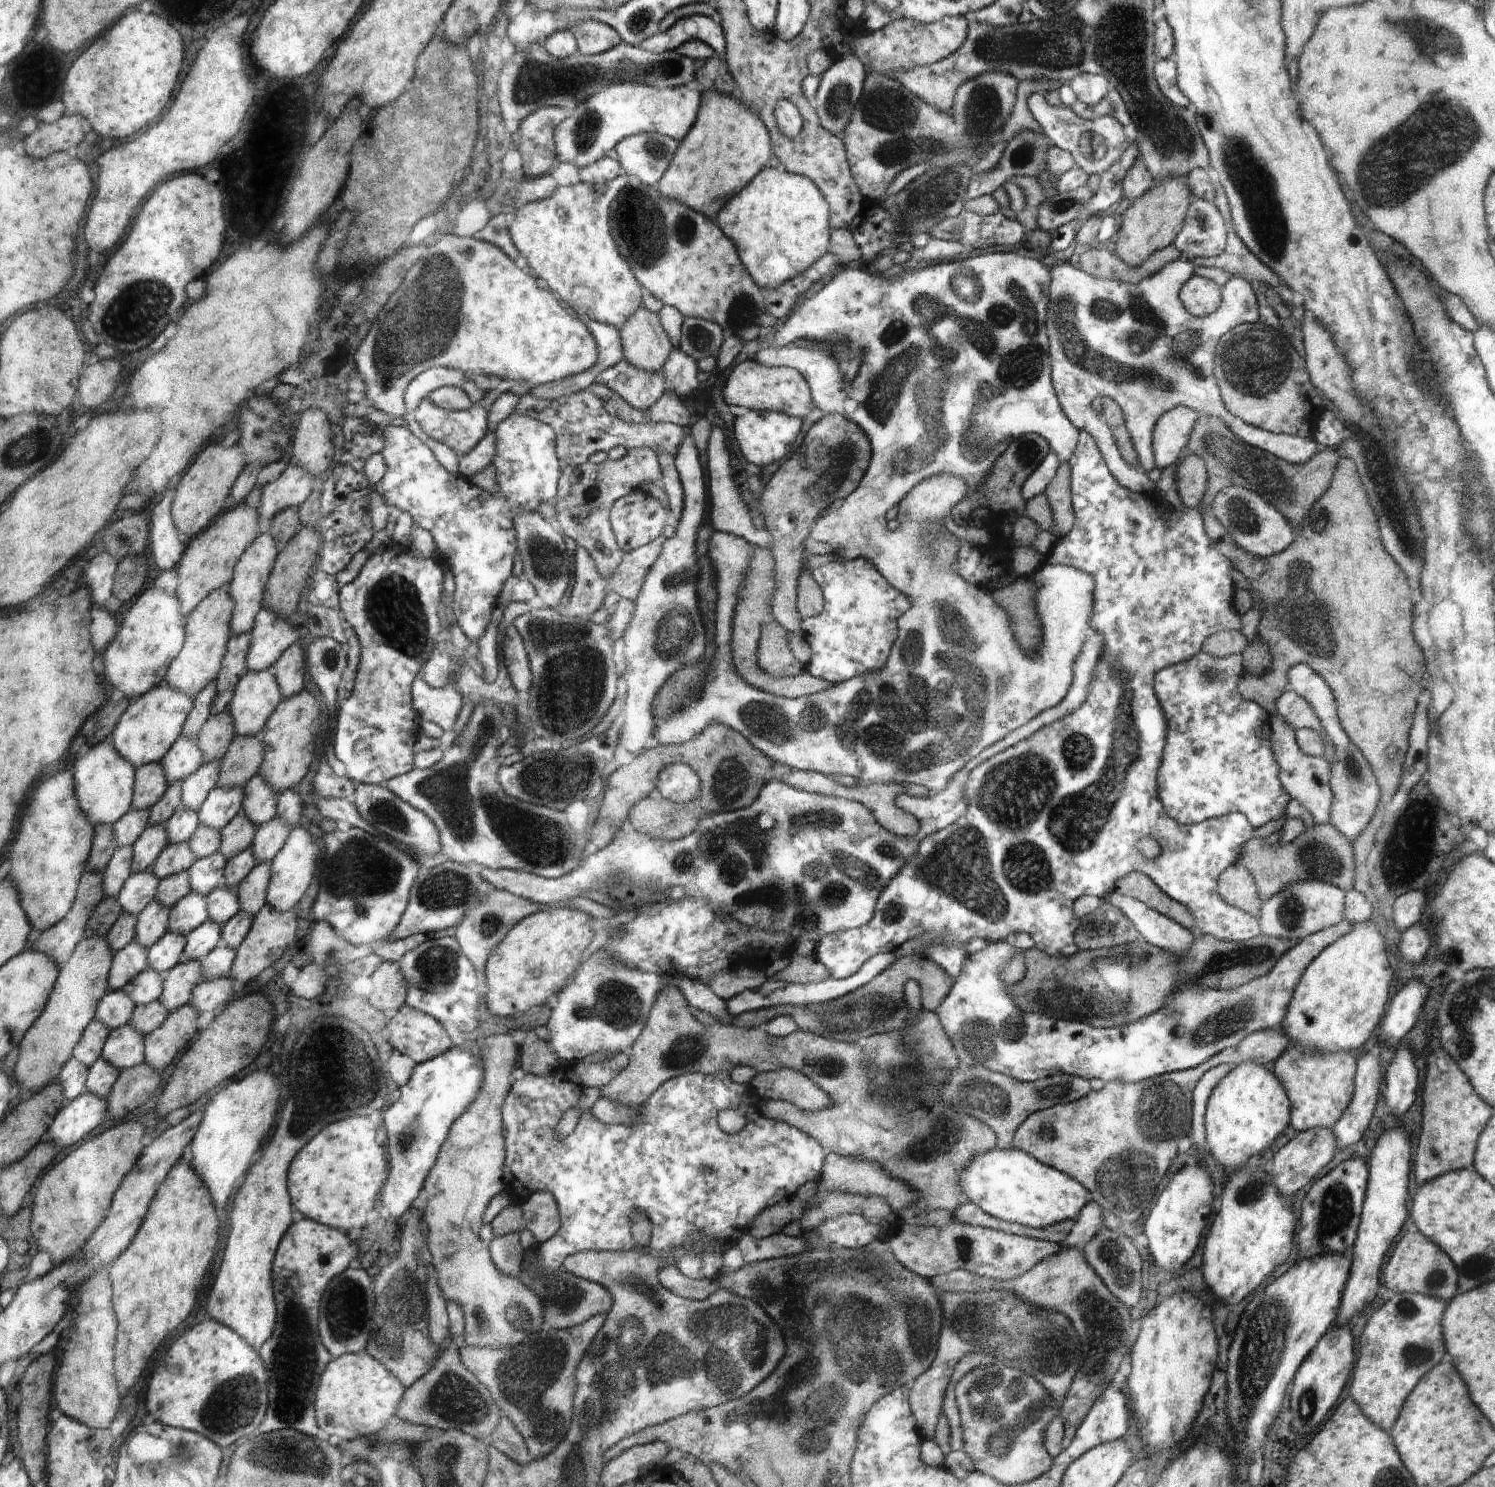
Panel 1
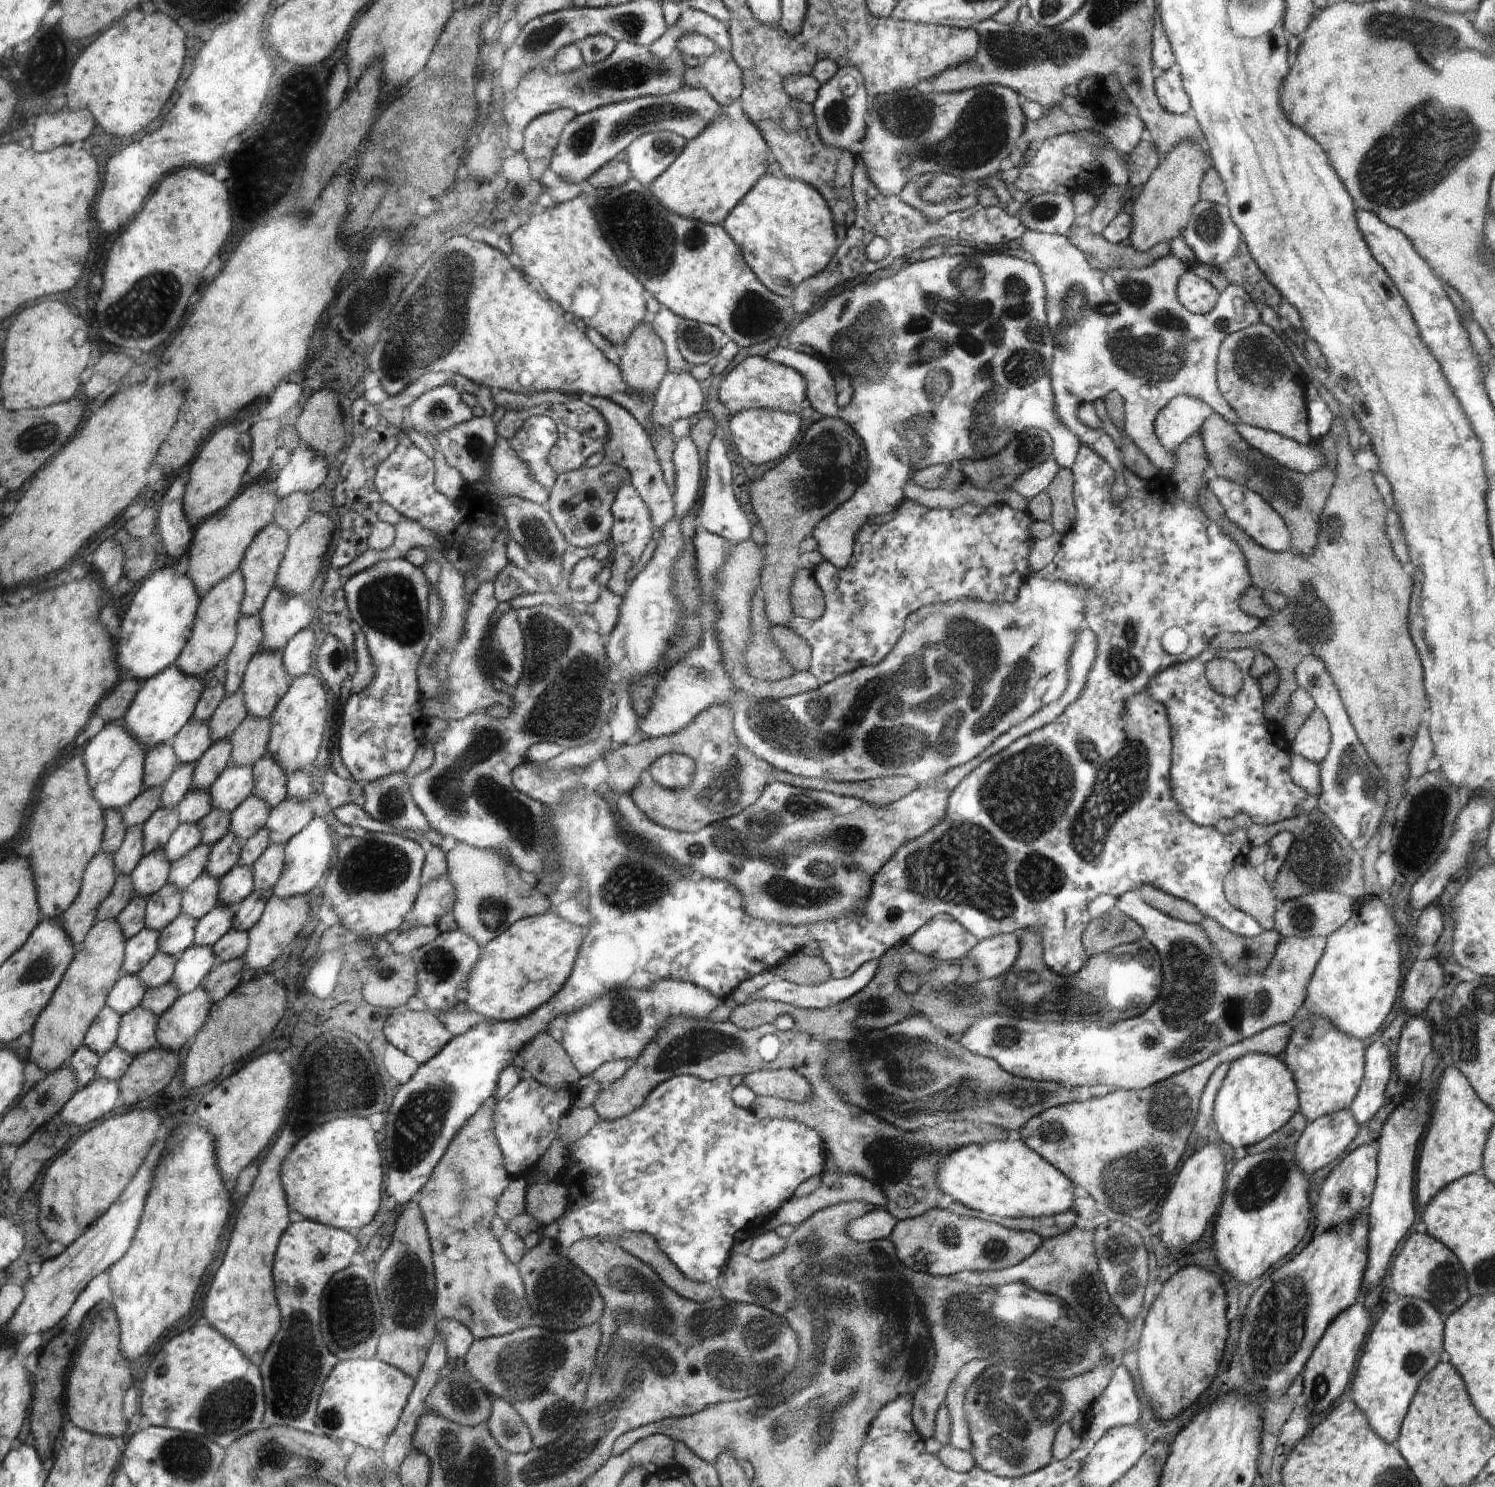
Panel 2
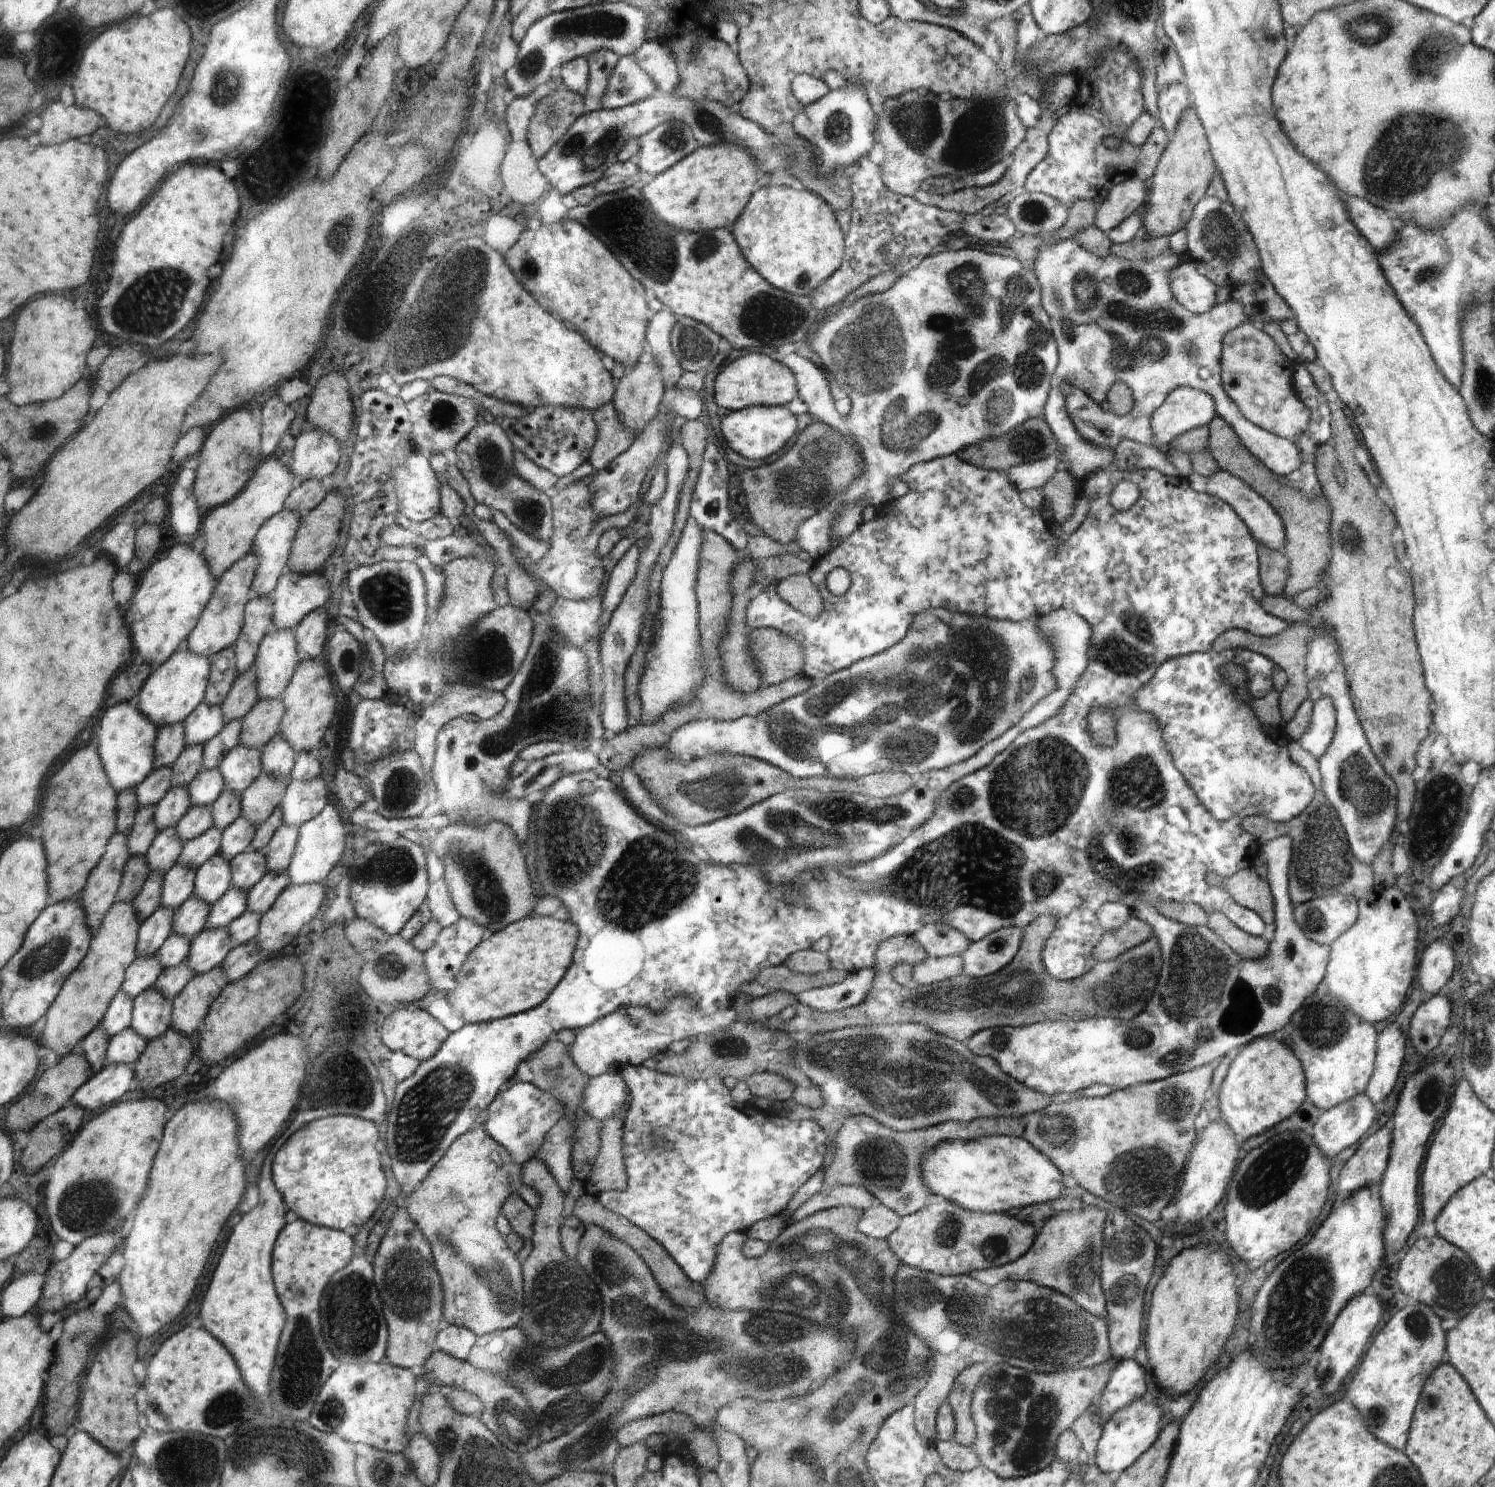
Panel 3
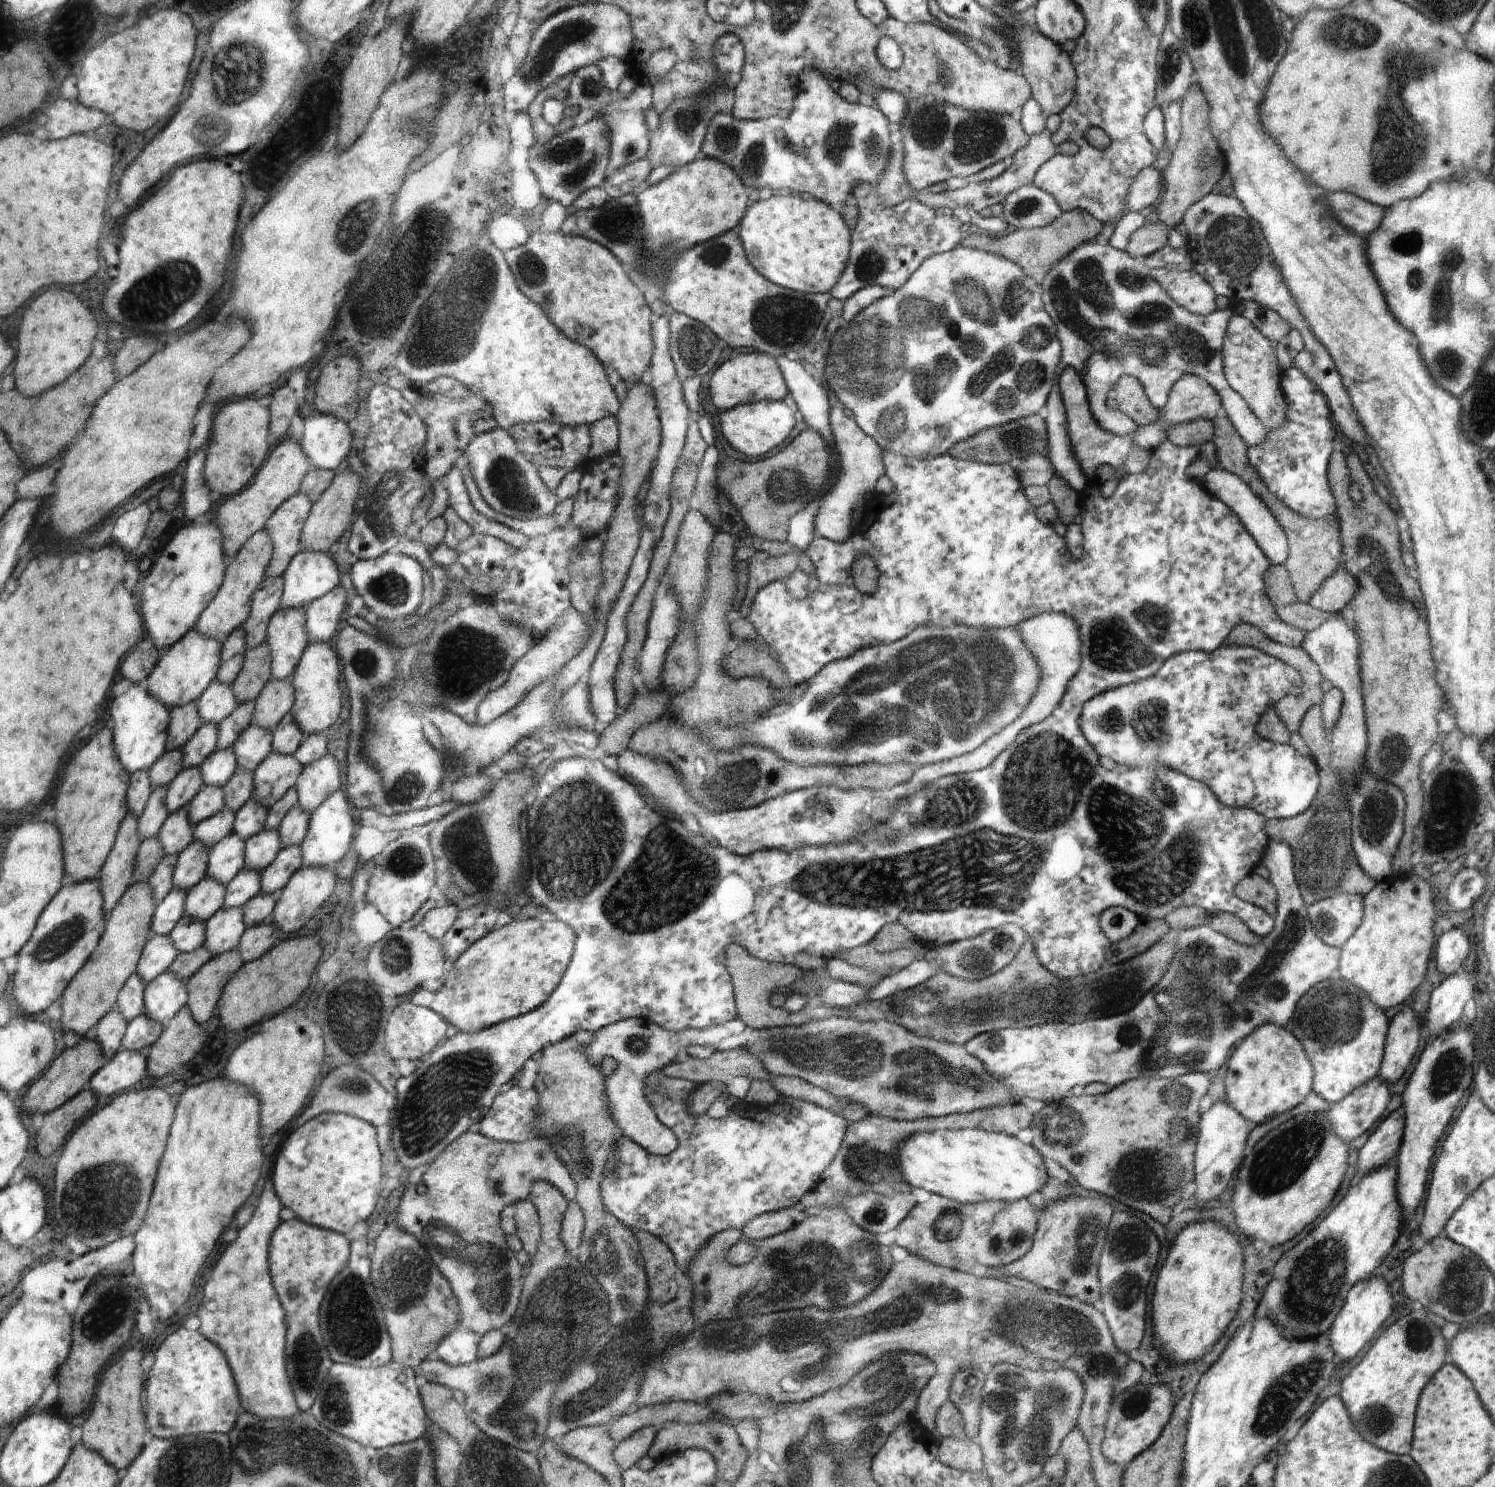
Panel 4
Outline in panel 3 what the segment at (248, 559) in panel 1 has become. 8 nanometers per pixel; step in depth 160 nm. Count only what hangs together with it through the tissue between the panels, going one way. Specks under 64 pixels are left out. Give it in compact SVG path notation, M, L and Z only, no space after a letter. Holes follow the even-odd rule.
M282 509L274 517L270 517L260 532L257 533L256 540L253 542L252 552L258 559L257 576L253 580L253 589L260 597L270 596L273 590L277 588L277 582L280 580L282 572L289 569L289 556L293 550L293 541L296 540L297 530L302 523L302 514L297 510Z

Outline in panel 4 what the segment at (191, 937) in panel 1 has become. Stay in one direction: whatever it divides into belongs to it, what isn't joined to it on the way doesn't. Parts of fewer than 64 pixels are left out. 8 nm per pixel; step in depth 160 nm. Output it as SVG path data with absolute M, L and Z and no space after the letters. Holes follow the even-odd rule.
M246 866L225 886L226 908L241 907L260 890L260 869Z

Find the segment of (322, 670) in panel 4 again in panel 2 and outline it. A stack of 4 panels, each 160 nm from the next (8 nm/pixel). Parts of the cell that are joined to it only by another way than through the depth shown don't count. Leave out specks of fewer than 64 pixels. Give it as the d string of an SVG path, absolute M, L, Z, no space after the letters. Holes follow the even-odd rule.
M306 673L304 676L292 678L289 692L281 698L280 704L270 717L272 736L268 744L268 753L288 774L300 771L300 768L316 760L322 732L326 728L326 718L328 718L326 708L328 708L326 690L322 688L316 676Z

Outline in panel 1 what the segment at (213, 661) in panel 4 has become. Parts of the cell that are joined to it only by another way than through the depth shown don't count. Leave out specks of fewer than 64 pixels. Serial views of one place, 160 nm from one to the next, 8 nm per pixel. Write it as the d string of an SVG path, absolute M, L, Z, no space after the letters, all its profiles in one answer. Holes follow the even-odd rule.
M164 683L132 700L131 705L118 719L109 740L113 747L136 767L149 764L149 762L160 763L161 758L181 736L194 705L192 697Z

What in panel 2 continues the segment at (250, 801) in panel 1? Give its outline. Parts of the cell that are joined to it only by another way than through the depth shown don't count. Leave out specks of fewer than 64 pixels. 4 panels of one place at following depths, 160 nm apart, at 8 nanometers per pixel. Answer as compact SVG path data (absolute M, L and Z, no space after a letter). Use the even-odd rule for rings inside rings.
M267 752L252 767L256 788L253 793L262 797L271 807L279 805L287 797L286 772Z

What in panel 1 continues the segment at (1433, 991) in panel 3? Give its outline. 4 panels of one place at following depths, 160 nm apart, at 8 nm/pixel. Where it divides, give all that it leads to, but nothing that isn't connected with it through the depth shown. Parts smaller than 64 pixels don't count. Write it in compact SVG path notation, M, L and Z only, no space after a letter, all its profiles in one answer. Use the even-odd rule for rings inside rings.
M1418 978L1410 980L1390 1000L1376 1039L1391 1050L1397 1048L1407 1032L1415 1028L1418 1016L1428 1006L1428 986Z

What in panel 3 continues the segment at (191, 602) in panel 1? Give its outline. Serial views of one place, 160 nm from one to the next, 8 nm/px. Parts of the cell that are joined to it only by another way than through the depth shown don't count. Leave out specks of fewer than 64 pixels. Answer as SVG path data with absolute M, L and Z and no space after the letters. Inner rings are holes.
M276 452L272 458L266 458L262 466L258 467L257 473L249 478L249 484L233 501L225 502L224 506L218 506L218 510L212 510L206 516L202 528L207 543L202 554L214 575L221 576L246 553L252 552L253 542L261 526L285 508L286 497L302 480L302 477L293 473L290 466L280 461L280 453Z

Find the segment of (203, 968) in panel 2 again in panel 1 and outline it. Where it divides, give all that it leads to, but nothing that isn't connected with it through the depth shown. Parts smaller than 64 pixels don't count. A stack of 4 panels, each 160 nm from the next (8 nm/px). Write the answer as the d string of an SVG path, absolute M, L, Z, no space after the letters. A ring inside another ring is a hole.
M197 960L179 962L164 974L160 1002L169 1012L190 1002L193 988L201 983L201 966Z

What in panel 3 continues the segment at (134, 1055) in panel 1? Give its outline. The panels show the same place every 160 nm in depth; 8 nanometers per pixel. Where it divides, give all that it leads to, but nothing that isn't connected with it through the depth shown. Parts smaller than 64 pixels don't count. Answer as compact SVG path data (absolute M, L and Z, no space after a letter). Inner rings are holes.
M154 987L133 998L131 1026L146 1040L162 1037L172 1026L173 1001Z

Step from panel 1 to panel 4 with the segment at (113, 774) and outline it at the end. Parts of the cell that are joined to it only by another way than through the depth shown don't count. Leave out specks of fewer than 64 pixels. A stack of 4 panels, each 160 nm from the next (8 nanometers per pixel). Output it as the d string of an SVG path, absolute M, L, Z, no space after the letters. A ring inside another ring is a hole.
M131 684L122 696L118 696L110 706L110 716L114 722L113 743L117 757L130 774L149 769L168 748L172 710L161 699L154 698L143 684Z

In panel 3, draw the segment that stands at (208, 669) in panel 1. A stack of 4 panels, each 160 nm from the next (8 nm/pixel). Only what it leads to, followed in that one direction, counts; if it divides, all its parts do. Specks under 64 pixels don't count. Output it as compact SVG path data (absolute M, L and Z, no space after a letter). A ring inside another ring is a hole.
M254 552L246 553L236 564L218 579L217 593L214 593L213 601L209 602L209 609L201 614L196 628L189 634L184 642L186 648L196 654L210 656L220 652L223 648L233 646L244 624L244 613L247 602L259 596L253 589L253 580L257 576L258 559Z

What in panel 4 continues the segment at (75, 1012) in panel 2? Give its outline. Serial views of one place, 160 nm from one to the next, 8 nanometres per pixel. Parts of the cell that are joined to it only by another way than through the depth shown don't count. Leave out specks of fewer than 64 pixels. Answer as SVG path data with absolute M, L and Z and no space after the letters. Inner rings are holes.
M136 881L125 890L120 903L106 916L104 932L94 952L64 994L61 1031L71 1030L87 1037L98 1022L115 1009L118 992L137 971L141 954L149 943L156 904L148 883Z

